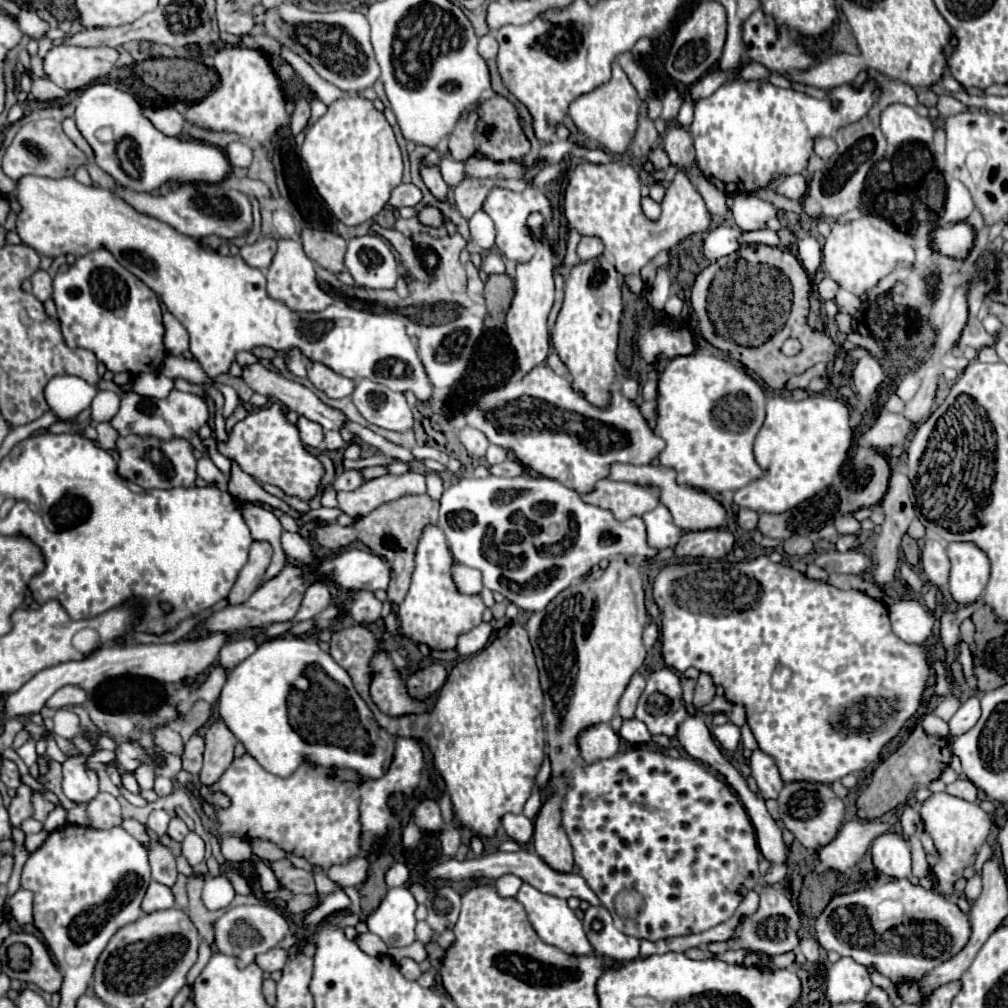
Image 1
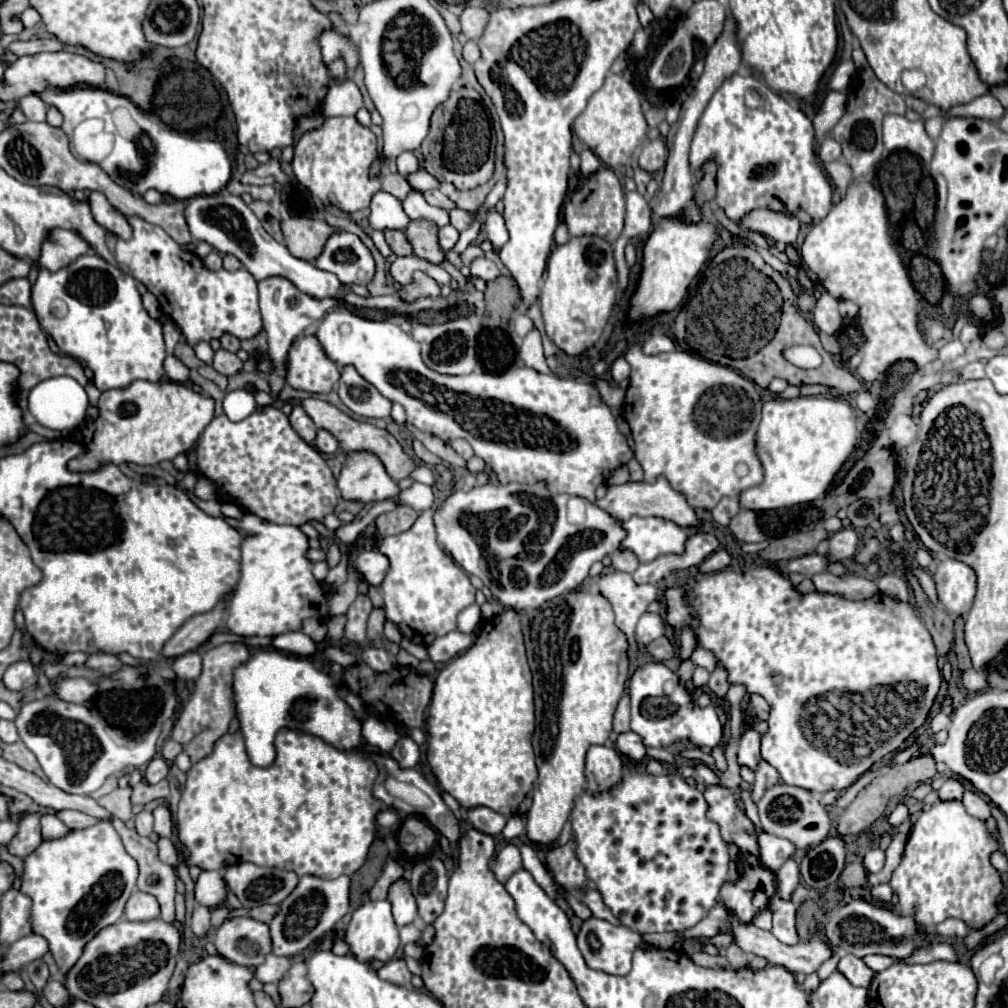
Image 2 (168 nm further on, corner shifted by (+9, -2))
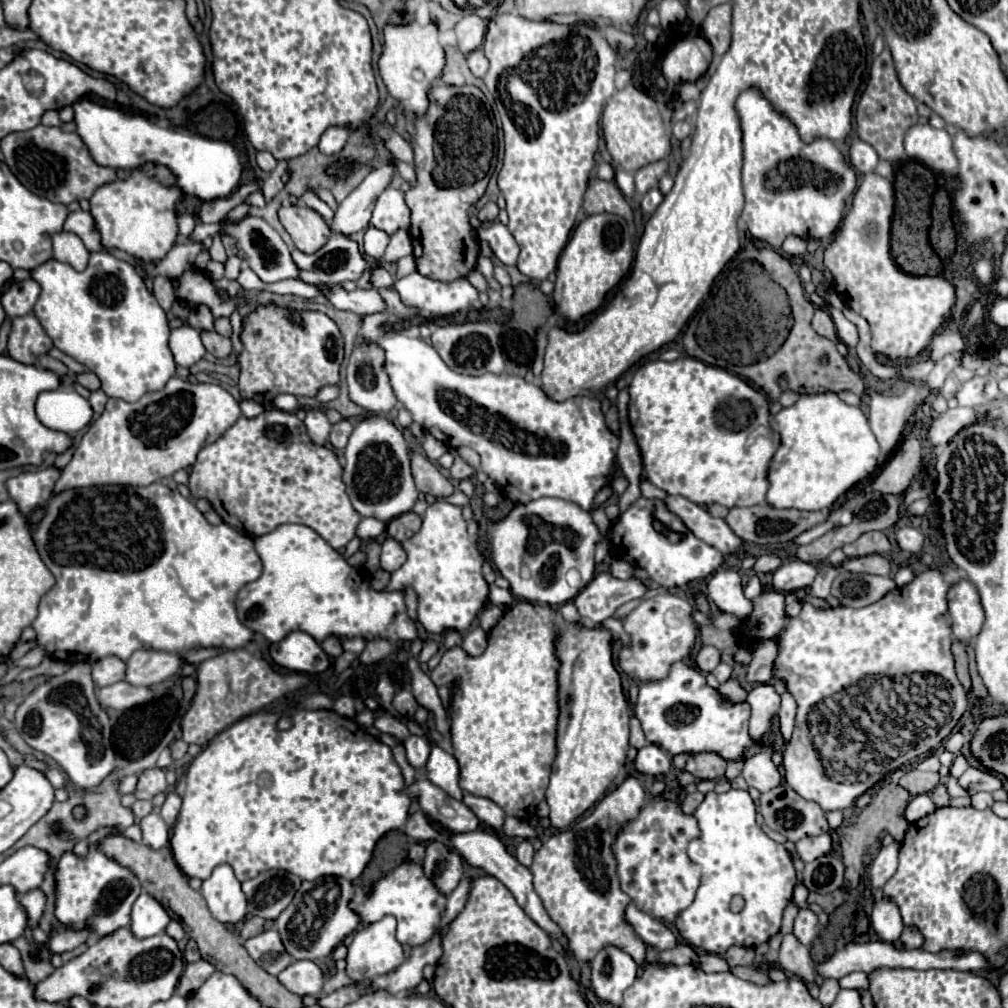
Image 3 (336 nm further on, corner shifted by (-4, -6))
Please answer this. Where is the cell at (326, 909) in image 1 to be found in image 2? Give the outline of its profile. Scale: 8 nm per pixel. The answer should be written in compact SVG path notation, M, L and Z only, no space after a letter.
M341 875L337 879L301 877L291 895L279 905L277 915L269 923L273 953L293 957L329 933L349 911L349 877Z

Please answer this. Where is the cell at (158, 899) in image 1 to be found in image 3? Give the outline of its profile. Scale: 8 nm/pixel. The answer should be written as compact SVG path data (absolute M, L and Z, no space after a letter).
M142 893L132 907L130 929L136 937L152 937L166 929L170 923L168 911L150 893Z

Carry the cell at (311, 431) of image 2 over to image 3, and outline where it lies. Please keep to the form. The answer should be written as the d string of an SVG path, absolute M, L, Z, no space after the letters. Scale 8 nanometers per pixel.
M308 409L306 419L304 419L304 425L308 429L310 439L316 445L326 445L328 435L330 435L330 429L332 429L332 423L328 421L328 417L326 417L324 411L320 411L320 409Z

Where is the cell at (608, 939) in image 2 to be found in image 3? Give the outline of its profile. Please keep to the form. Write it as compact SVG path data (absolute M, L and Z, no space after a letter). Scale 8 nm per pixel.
M606 945L592 961L592 987L598 997L612 1005L622 1003L622 991L638 975L638 963L616 945Z

